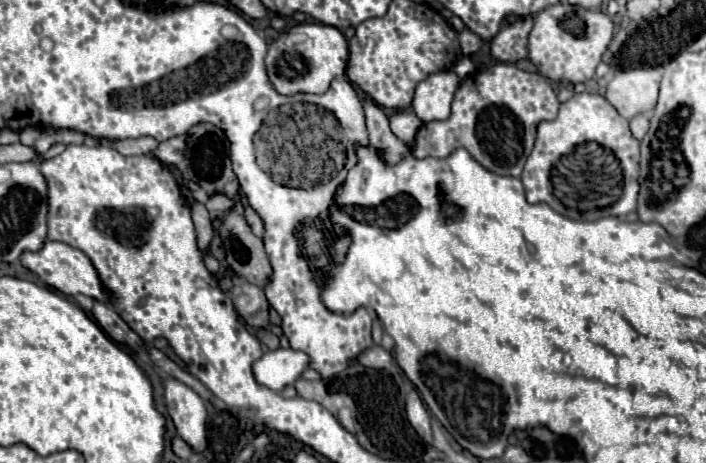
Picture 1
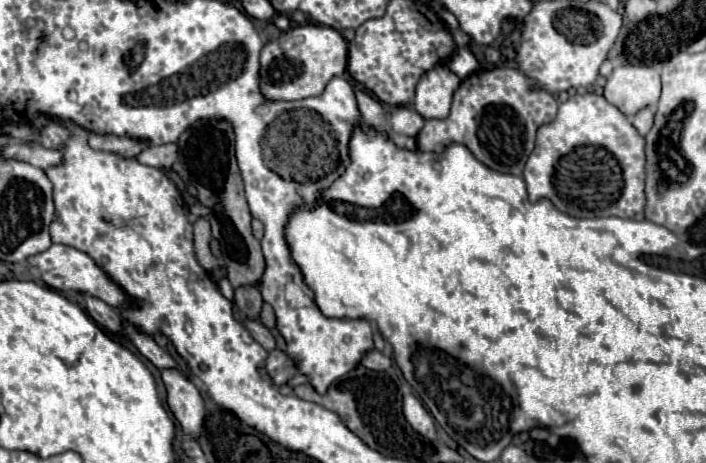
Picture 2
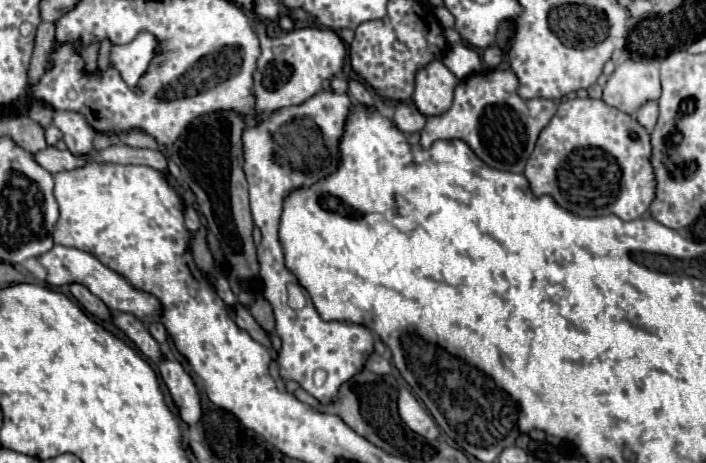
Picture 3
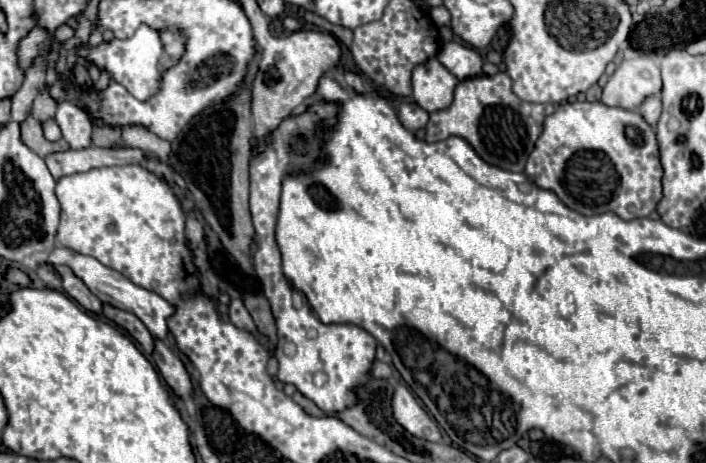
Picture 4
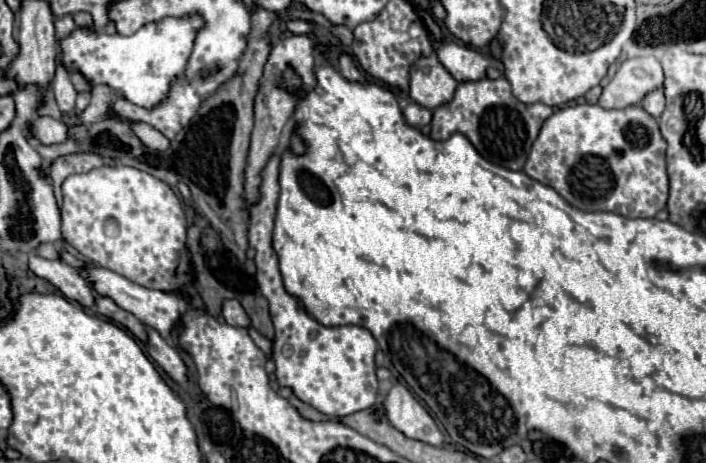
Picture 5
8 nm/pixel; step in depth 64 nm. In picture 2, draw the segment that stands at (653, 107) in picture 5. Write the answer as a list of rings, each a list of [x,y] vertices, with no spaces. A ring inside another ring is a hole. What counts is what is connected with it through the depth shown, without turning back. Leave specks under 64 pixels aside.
[[[644,108],[642,112],[638,112],[638,114],[632,118],[632,124],[634,124],[634,128],[638,130],[640,136],[646,136],[646,132],[650,132],[650,128],[652,128],[652,124],[654,124],[654,110]]]

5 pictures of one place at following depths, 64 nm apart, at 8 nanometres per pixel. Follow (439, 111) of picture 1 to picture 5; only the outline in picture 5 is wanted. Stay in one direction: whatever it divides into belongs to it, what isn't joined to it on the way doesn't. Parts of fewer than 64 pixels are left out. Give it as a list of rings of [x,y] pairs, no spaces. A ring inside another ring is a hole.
[[[436,54],[420,58],[410,68],[410,96],[424,108],[438,108],[448,104],[454,96],[458,82],[438,62]]]

